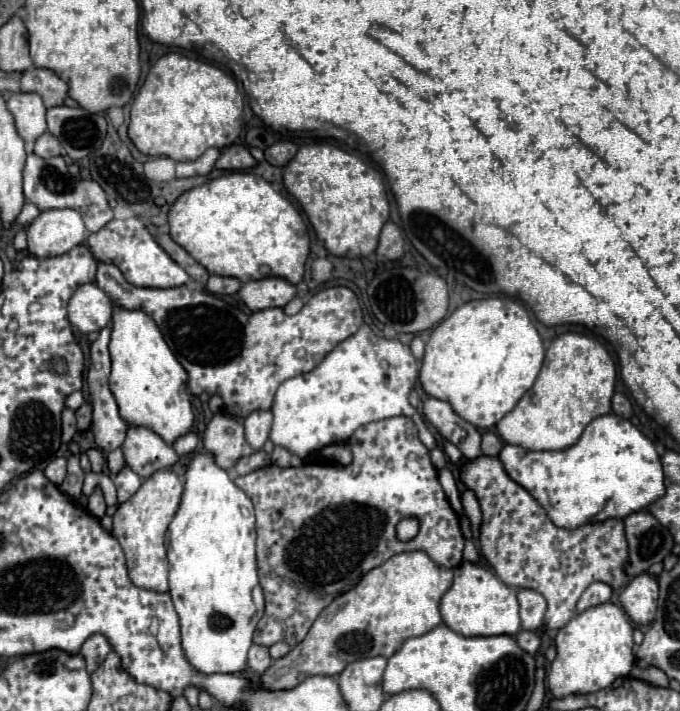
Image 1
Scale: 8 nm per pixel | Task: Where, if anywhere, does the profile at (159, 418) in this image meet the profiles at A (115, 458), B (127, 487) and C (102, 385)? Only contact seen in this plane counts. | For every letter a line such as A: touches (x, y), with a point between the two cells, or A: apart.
A: apart
B: apart
C: touches (109, 379)

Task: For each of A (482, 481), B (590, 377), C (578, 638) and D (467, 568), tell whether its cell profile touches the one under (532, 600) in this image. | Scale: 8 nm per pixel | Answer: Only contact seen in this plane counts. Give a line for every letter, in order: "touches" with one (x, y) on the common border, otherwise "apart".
A: touches (544, 599)
B: apart
C: apart
D: touches (518, 608)

